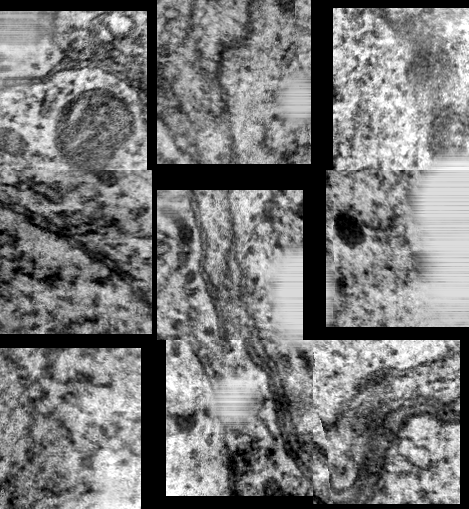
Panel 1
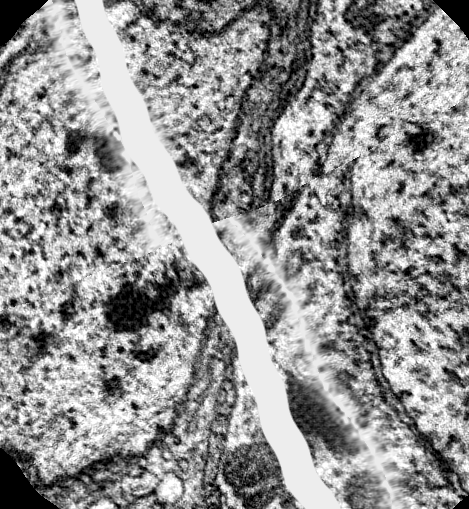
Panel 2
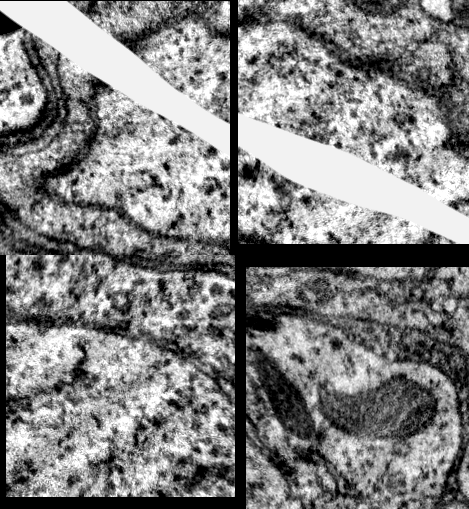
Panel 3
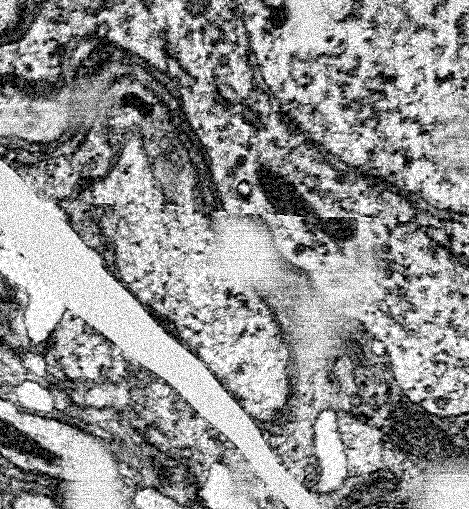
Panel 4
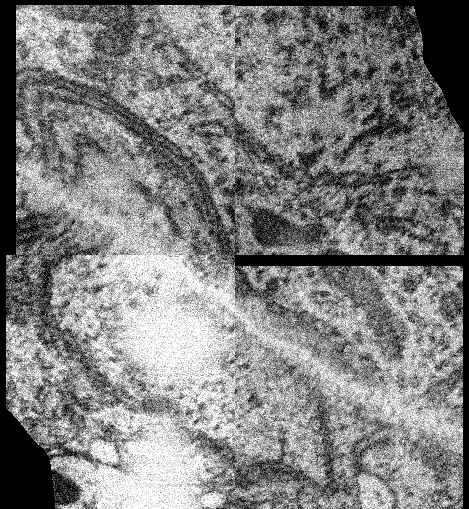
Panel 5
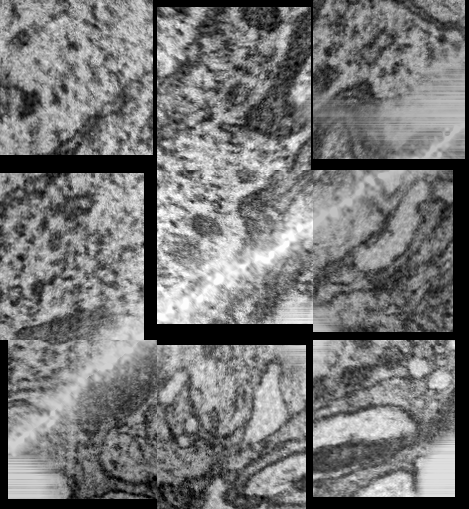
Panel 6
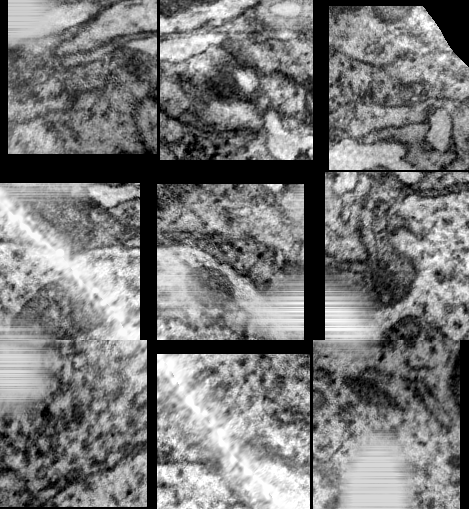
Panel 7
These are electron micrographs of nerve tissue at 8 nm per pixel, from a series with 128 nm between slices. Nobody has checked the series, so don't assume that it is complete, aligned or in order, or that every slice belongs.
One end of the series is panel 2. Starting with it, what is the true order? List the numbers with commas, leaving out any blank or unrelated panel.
2, 1, 3, 5, 4, 6, 7

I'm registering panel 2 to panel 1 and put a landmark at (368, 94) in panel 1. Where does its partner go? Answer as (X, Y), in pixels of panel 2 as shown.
(63, 316)

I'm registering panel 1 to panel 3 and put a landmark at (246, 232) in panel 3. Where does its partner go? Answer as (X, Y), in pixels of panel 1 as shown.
(253, 268)

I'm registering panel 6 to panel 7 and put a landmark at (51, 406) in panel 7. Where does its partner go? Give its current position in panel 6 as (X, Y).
(0, 271)

